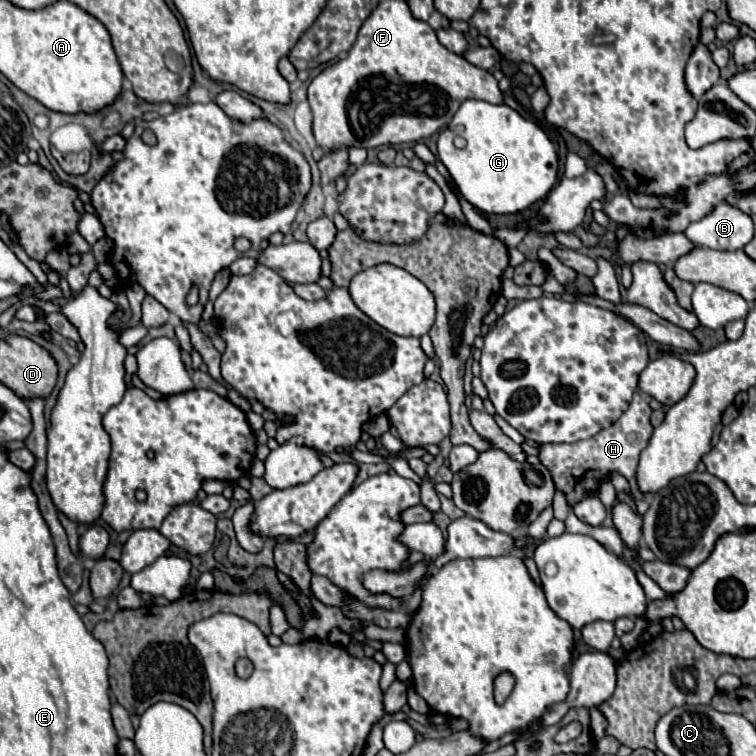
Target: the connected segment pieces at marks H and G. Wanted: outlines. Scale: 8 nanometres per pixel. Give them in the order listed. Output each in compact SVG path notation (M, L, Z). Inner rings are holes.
M636 393L628 411L608 429L602 429L598 435L578 441L578 443L542 445L540 461L550 471L556 489L566 493L570 505L574 505L576 501L580 501L586 495L596 495L600 481L604 477L608 477L610 471L616 471L616 473L624 475L626 479L634 477L634 471L638 465L638 455L650 439L650 431L652 431L650 413L652 413L652 409L648 407L648 403L640 397L640 393Z
M468 99L450 125L440 133L438 159L446 165L458 191L484 213L514 215L544 199L556 183L558 157L548 135L508 105ZM464 137L466 147L456 149L454 139Z

